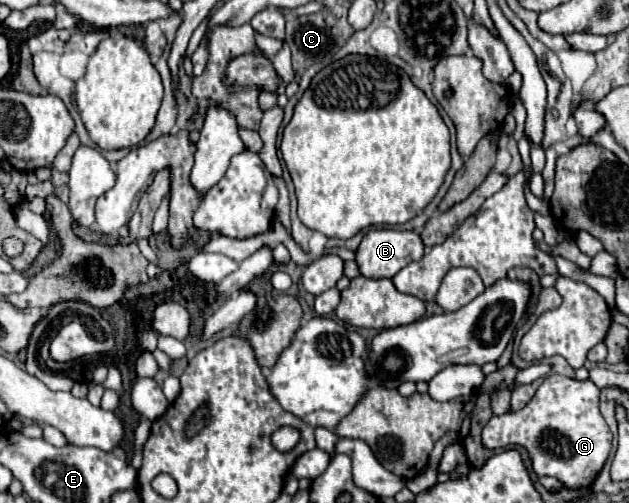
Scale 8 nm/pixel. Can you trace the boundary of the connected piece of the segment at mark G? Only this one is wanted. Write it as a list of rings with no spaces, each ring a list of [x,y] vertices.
[[[546,378],[537,389],[535,397],[519,411],[493,415],[489,423],[483,427],[483,445],[489,449],[497,447],[525,447],[531,455],[533,469],[537,477],[551,475],[557,477],[565,487],[589,487],[601,467],[605,465],[611,451],[611,431],[601,415],[600,389],[591,381],[558,381],[558,378]]]

